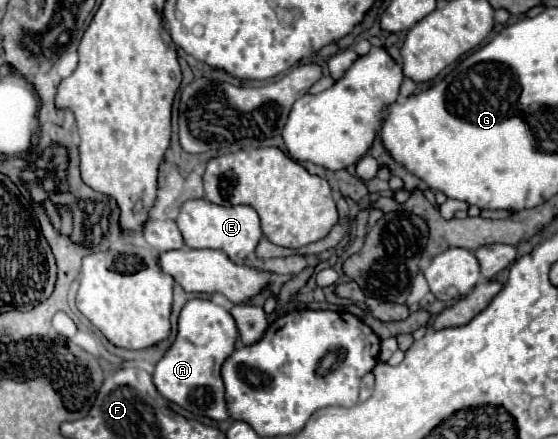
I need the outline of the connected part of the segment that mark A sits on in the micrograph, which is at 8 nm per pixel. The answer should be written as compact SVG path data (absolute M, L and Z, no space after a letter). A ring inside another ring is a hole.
M209 299L187 301L179 315L177 339L171 345L171 349L163 355L163 359L155 365L153 383L157 391L165 399L191 411L193 415L199 415L201 411L203 415L217 421L229 419L223 393L221 365L235 351L237 335L239 331L233 315L225 311L221 305L215 305ZM199 389L207 389L207 393L199 393Z

